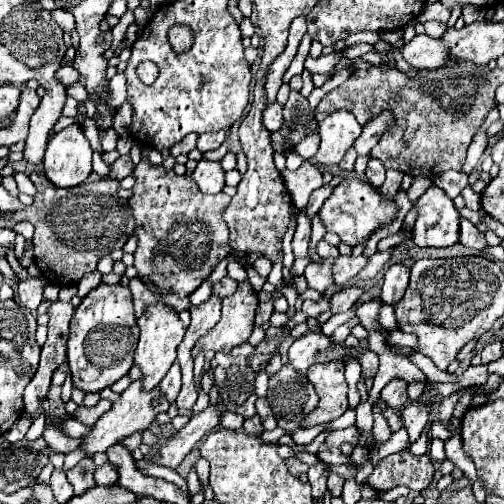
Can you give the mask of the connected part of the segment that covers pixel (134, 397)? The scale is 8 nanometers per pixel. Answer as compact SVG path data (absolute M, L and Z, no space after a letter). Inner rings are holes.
M136 380L130 384L128 390L122 392L120 400L114 402L112 410L106 412L104 416L98 418L98 422L92 426L92 432L88 436L82 438L82 450L86 450L88 454L96 454L96 452L106 452L112 444L124 440L126 436L132 436L134 432L142 432L146 430L154 418L160 414L160 412L166 412L170 406L166 396L162 396L160 388L154 388L154 390L144 390L142 388L142 380Z

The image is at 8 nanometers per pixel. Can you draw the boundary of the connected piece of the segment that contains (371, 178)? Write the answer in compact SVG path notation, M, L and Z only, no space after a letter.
M370 158L370 160L368 160L366 178L368 178L368 182L370 182L372 186L376 186L376 188L380 188L380 186L384 184L384 178L386 178L386 168L382 166L382 162L380 162L380 160L376 160L376 158Z

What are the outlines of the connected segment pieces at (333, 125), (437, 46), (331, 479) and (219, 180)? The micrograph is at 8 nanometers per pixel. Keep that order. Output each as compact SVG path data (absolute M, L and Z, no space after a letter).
M348 110L332 112L328 118L324 118L318 124L320 148L314 156L314 160L324 166L338 164L344 158L346 150L360 136L360 130L362 130L362 126L356 122L352 112L348 112Z
M414 36L410 44L404 44L402 48L404 60L414 66L414 68L440 68L446 66L446 62L450 60L450 48L446 48L446 44L442 44L442 40L436 40L432 36Z
M330 473L327 478L327 488L332 496L340 497L343 490L344 478L336 473Z
M200 160L196 170L194 170L194 180L204 194L218 194L224 188L224 170L220 162L212 160Z

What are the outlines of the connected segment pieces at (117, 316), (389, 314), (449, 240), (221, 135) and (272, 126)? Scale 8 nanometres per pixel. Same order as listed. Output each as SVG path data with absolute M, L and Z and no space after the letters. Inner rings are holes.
M102 282L86 298L82 298L82 304L76 308L76 314L70 322L68 366L72 374L72 384L86 394L100 392L112 386L134 366L136 342L138 324L130 290L122 284L108 286Z
M382 304L382 312L380 312L380 324L386 330L398 330L398 322L394 316L394 308Z
M430 186L426 194L414 202L414 208L420 212L412 230L414 244L420 248L446 248L458 244L460 214L444 190Z
M216 132L216 134L200 134L198 136L198 150L200 152L208 152L208 150L216 150L222 142L226 140L226 132Z
M276 102L276 104L270 104L266 110L264 110L264 126L268 128L268 132L278 132L284 124L284 118L282 118L282 106Z

